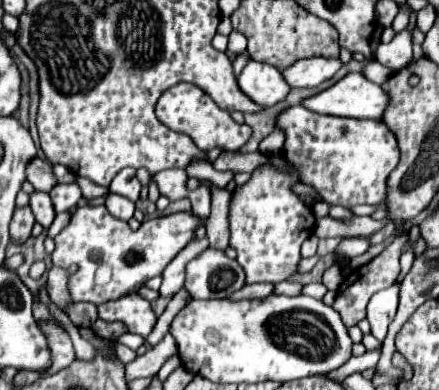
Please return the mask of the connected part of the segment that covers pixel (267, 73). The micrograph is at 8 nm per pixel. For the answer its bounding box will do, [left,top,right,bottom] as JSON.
[237,60,289,108]

